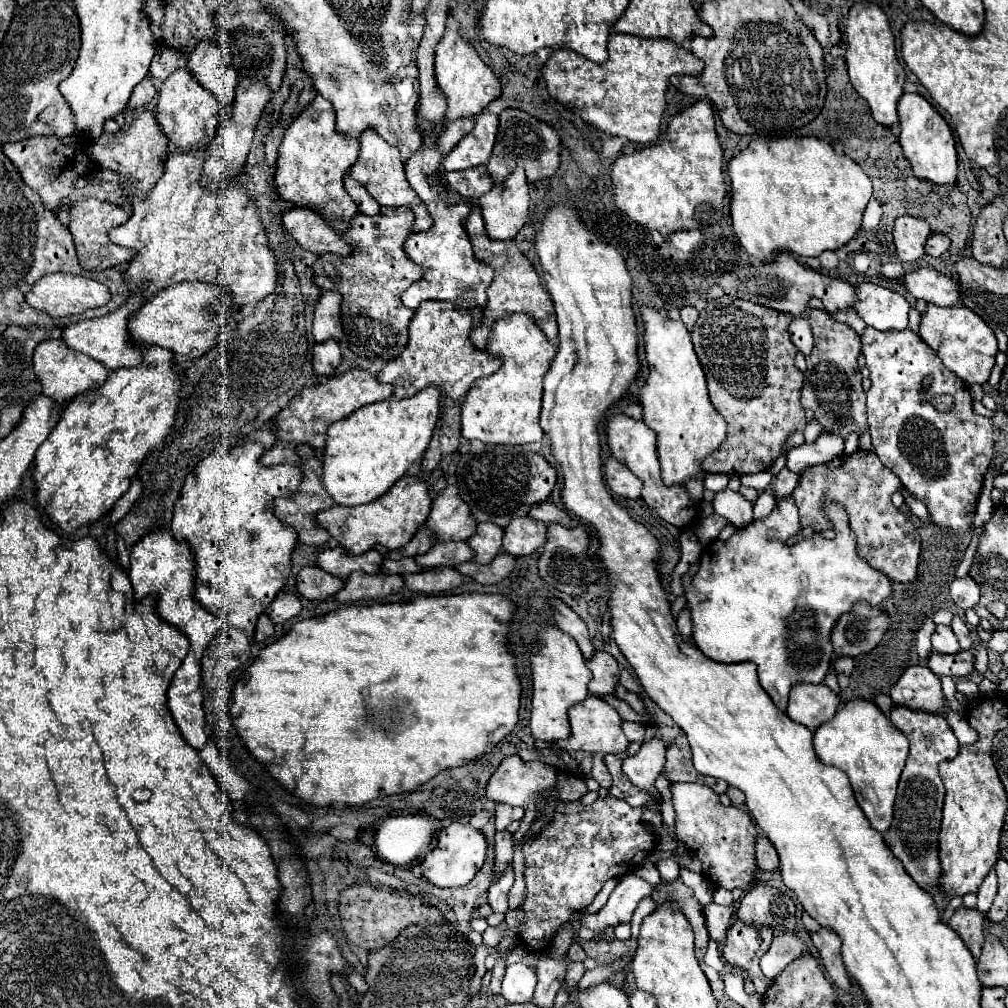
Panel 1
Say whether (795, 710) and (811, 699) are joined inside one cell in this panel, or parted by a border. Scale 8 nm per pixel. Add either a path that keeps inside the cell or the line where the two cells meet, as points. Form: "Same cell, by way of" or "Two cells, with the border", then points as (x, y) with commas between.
Same cell, by way of (803, 705)

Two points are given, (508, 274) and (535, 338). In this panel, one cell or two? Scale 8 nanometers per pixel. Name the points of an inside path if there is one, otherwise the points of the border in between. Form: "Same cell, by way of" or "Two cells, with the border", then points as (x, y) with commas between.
Two cells, with the border (486, 348), (493, 325), (503, 319), (503, 317), (518, 312), (531, 316), (532, 320), (539, 325), (543, 333), (551, 340)

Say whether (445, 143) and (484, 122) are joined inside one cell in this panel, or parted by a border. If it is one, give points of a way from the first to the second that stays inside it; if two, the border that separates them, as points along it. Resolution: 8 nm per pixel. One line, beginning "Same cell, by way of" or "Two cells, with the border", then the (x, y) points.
Two cells, with the border (444, 154), (447, 154), (465, 135), (468, 135), (473, 130), (473, 127), (475, 126), (475, 118)

